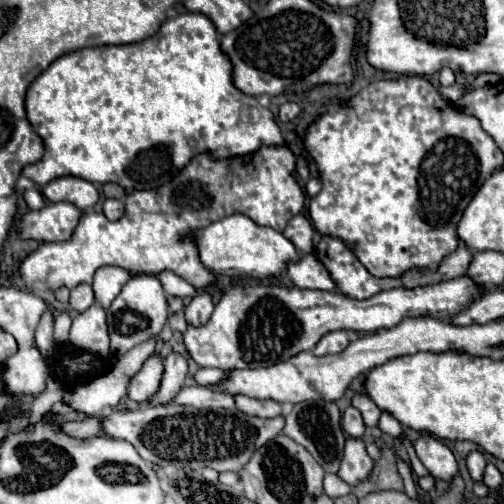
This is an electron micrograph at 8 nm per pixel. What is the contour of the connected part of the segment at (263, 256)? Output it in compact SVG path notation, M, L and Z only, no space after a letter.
M244 214L224 216L218 222L192 230L188 238L192 238L192 242L196 244L200 262L208 270L214 270L216 274L224 274L224 276L258 278L258 280L268 276L278 276L284 274L284 260L296 260L298 256L294 244L286 240L280 232L276 232L274 228L258 226Z

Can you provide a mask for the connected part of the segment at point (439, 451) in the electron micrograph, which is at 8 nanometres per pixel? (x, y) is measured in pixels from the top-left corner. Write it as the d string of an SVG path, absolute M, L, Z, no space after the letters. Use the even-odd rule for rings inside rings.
M422 434L414 442L414 450L416 450L416 456L420 458L420 462L428 468L428 472L434 478L450 482L456 476L456 472L458 472L456 458L454 458L452 450L436 436Z

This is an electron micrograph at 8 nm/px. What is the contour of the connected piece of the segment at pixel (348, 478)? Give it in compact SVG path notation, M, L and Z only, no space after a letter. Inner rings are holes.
M348 438L338 476L350 486L356 486L358 482L366 480L370 472L372 472L372 458L368 456L364 442L356 438Z

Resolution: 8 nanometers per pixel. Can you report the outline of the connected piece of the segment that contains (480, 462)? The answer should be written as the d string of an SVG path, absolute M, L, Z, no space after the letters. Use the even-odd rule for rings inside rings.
M472 452L472 454L468 456L466 464L468 464L468 472L470 472L472 480L474 480L474 482L482 482L482 478L484 478L484 468L486 468L486 458L484 458L480 452Z

